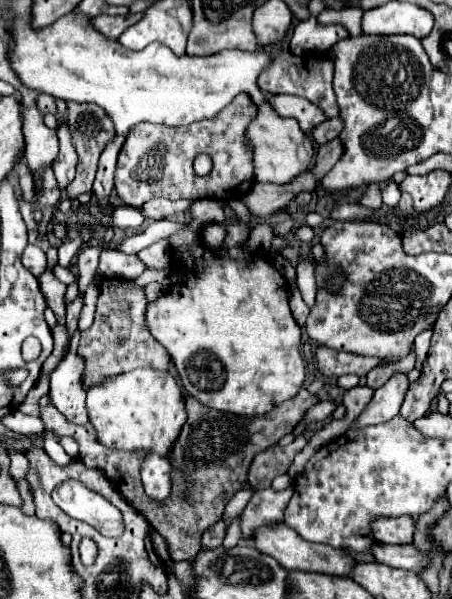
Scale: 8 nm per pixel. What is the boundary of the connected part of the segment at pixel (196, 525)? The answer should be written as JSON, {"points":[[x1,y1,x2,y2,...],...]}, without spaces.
{"points":[[301,389,295,399,289,399,277,405,273,411,261,417,239,417,231,413,221,413,201,405,193,397,185,397,187,407,187,423,181,429,181,435,173,447,171,461,173,461,173,491,165,501,155,501,147,497,141,485,141,463,143,457,137,453,125,453,117,449,105,449,97,443,93,425,73,425,69,423,53,405,39,407,41,421,47,431,55,433,57,437,69,435,79,443,81,461,89,469,101,469,105,477,113,483,115,489,125,497,125,501,139,511,147,523,167,541,169,555,173,561,193,559,201,549,201,535,211,529,223,515,227,501,247,483,247,471,257,453,265,447,275,445,283,435,291,433,297,423,303,421,305,413,319,403,317,395,311,395,307,389]]}

